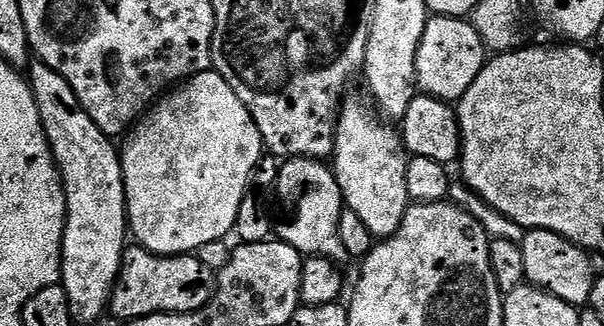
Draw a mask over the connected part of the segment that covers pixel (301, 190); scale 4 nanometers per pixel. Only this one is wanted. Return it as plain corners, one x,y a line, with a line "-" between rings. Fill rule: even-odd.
289,159
282,165
285,166
277,169
275,197
285,204
293,221
287,222
281,233
279,229
280,240
295,247
302,258
321,257
332,263
340,262
340,257
344,258
346,251
339,239
343,198
337,174
328,164
317,159

